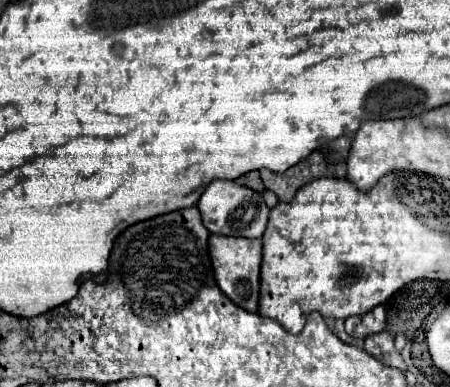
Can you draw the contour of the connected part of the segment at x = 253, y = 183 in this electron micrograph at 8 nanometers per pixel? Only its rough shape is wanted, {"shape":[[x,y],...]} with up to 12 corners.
{"shape":[[257,171],[239,177],[235,183],[263,193],[265,185]]}

